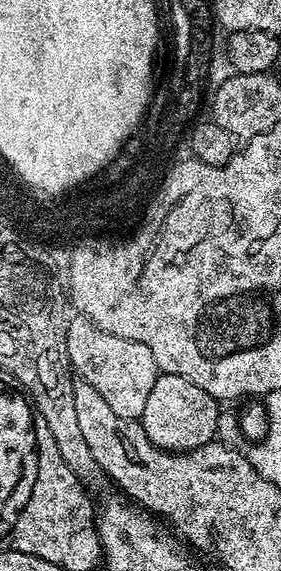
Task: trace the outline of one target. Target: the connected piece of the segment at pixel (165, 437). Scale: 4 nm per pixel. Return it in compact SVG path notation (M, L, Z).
M164 372L158 375L152 385L140 423L144 426L144 434L148 434L148 442L157 448L165 452L187 452L209 444L217 437L219 411L219 401L204 394L196 382L180 378L180 374Z

